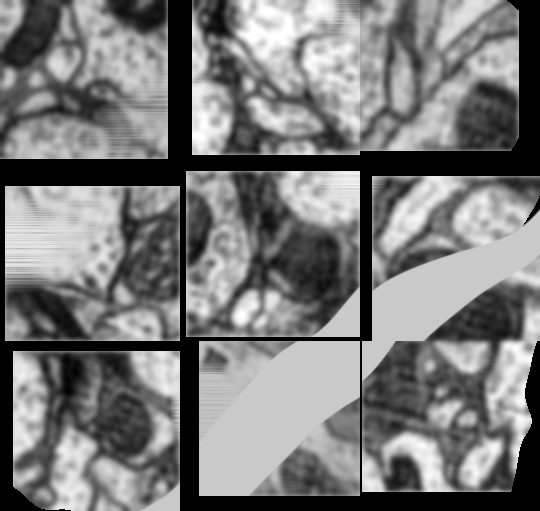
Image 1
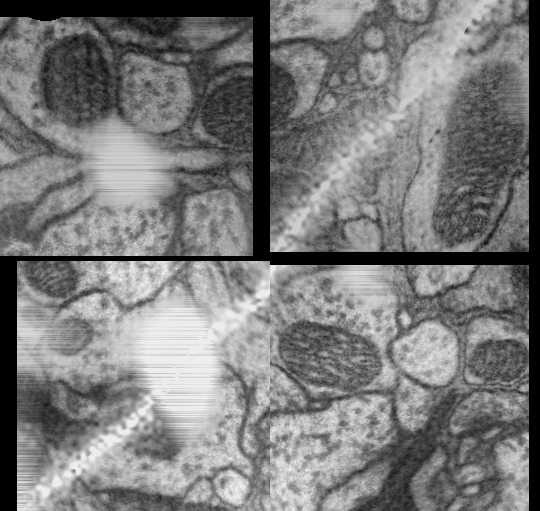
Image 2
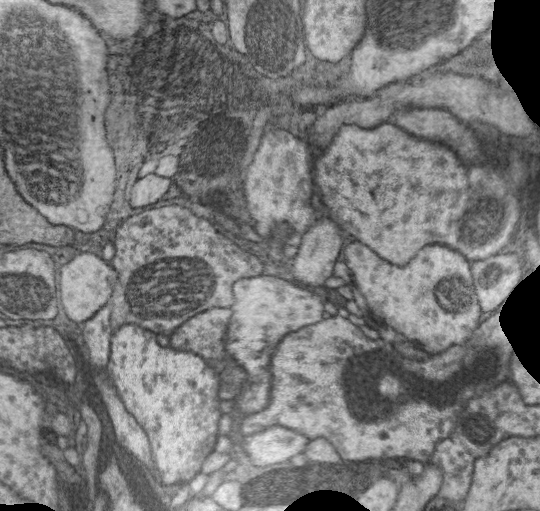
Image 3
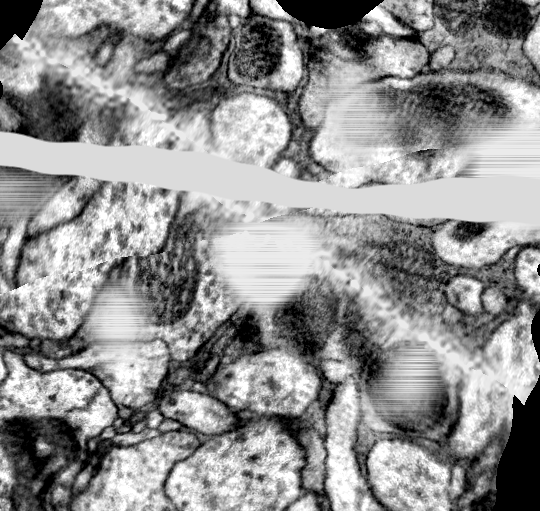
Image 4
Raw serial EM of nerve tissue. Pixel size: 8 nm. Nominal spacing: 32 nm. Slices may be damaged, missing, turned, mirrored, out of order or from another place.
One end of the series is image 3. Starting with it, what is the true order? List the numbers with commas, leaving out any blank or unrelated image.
3, 2, 4, 1

